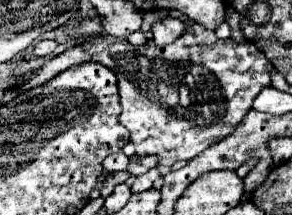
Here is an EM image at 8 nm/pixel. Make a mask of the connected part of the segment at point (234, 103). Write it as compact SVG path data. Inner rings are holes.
M193 23L177 41L165 47L135 47L129 41L121 41L111 35L75 45L73 49L47 59L23 85L23 91L39 87L57 77L57 73L87 61L101 63L115 71L123 107L119 121L131 133L131 141L137 151L135 155L157 155L159 165L167 167L175 161L189 161L203 149L231 135L231 131L251 111L253 99L259 91L271 87L273 71L271 61L267 61L265 53L251 41L237 43L233 39L217 39L215 31L207 31L203 25ZM179 61L189 61L189 79L185 79L185 83L181 83L183 79L179 77Z

